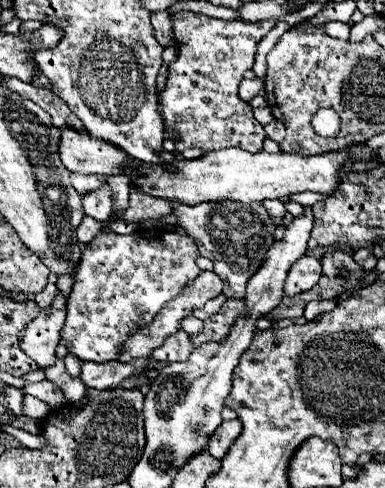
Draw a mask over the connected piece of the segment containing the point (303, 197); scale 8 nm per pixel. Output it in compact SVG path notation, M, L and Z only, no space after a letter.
M293 193L291 197L285 197L285 201L299 201L299 203L315 203L327 195L321 193Z

